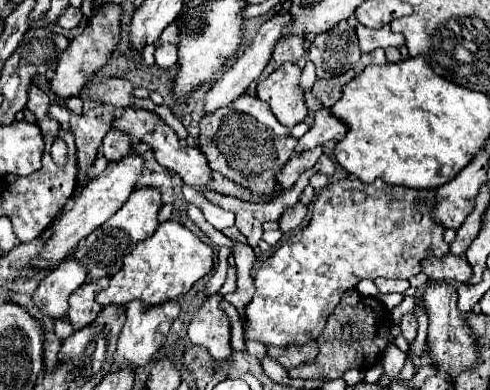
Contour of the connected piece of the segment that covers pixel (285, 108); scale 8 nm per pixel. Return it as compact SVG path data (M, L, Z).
M283 63L255 89L257 97L271 107L277 121L287 129L301 123L309 113L303 91L299 87L299 77L301 77L299 65Z

